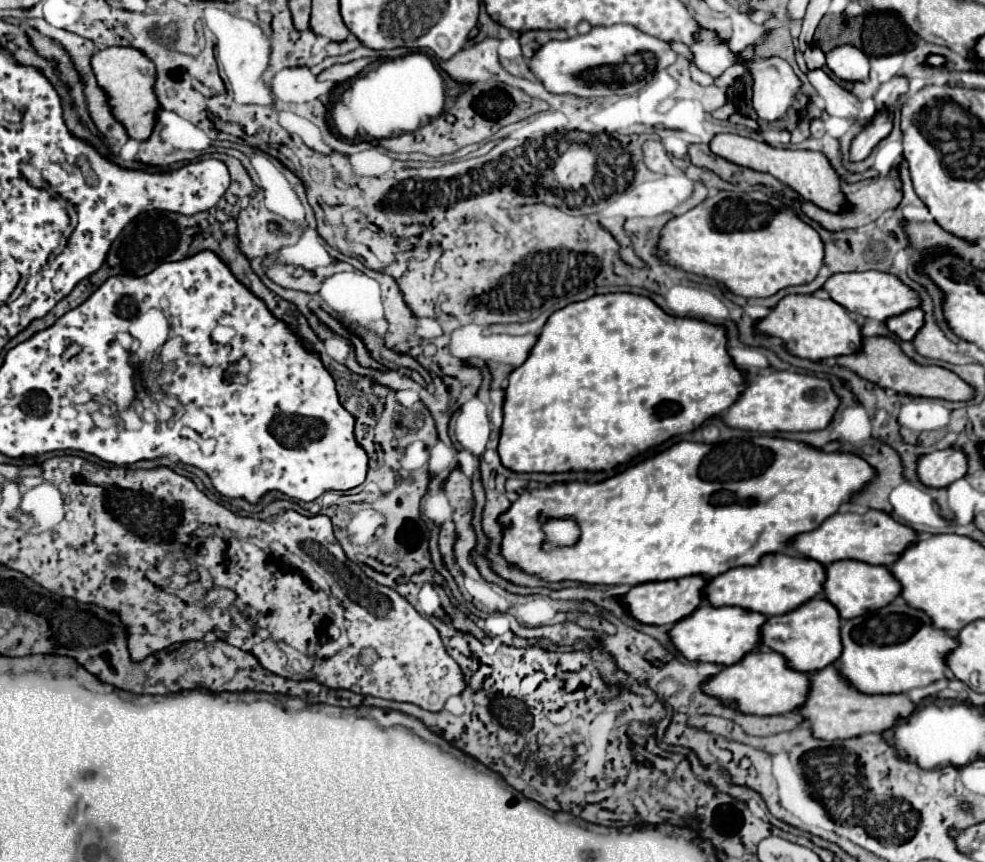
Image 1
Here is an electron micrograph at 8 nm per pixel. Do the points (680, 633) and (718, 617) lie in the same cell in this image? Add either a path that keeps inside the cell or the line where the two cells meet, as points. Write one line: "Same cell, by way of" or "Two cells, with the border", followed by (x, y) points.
Same cell, by way of (700, 620)

